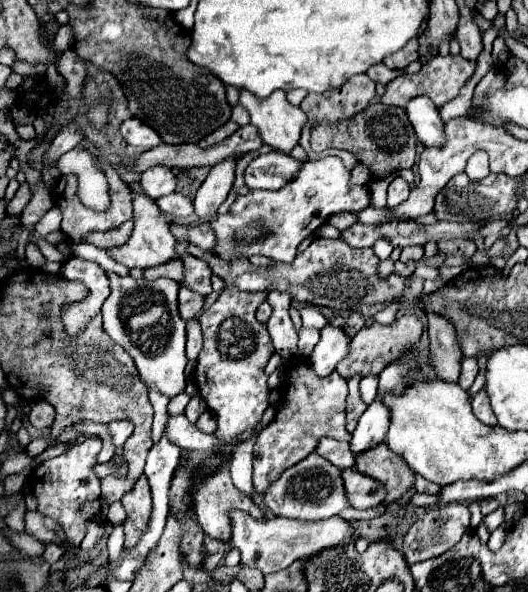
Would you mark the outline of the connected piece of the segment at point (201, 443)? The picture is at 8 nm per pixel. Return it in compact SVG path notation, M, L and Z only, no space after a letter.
M185 413L181 415L175 415L167 421L167 435L169 439L179 445L185 453L189 451L205 451L205 449L217 449L221 447L223 443L215 437L215 435L209 435L209 433L201 433L197 429L197 425L189 423L189 419L185 417Z

